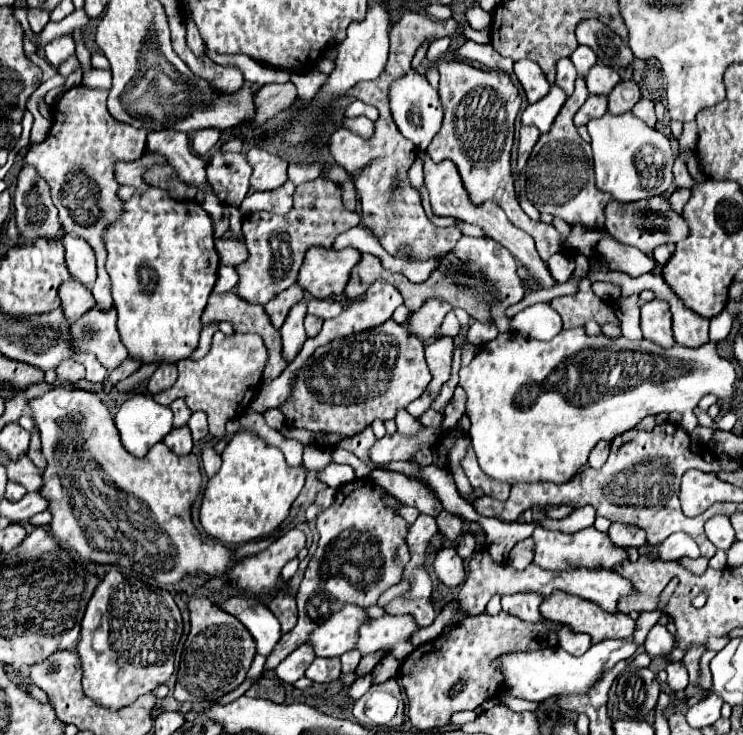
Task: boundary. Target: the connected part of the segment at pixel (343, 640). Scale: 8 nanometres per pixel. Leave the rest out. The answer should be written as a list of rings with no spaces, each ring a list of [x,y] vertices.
[[[345,606],[331,614],[321,626],[317,626],[309,636],[307,644],[319,658],[333,658],[353,650],[357,640],[357,628],[365,620],[365,610],[357,606]]]

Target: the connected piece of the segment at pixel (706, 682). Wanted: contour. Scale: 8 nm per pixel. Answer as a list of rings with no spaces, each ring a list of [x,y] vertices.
[[[706,651],[699,660],[700,678],[697,680],[697,686],[703,688],[703,690],[709,690],[712,686],[712,675],[709,665],[715,655],[716,652],[714,651]]]

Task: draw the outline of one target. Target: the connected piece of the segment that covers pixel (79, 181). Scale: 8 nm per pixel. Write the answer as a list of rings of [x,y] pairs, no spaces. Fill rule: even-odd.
[[[75,86],[75,88],[67,90],[65,96],[53,106],[53,128],[51,128],[49,136],[41,144],[29,146],[29,150],[23,158],[25,166],[33,166],[51,186],[53,204],[59,210],[59,220],[61,220],[65,232],[85,238],[91,244],[91,248],[95,250],[99,276],[97,276],[97,282],[91,292],[95,298],[95,306],[103,312],[113,308],[113,298],[109,292],[111,280],[109,280],[109,274],[105,272],[105,246],[101,244],[101,232],[105,232],[105,226],[109,226],[117,218],[117,212],[121,212],[121,204],[123,204],[123,200],[117,196],[119,184],[117,184],[117,180],[113,180],[113,164],[117,160],[133,162],[133,160],[141,158],[145,152],[145,140],[147,140],[147,132],[129,128],[127,124],[117,124],[109,116],[109,112],[105,108],[105,100],[107,100],[107,90],[97,90],[97,88],[87,88],[87,86]]]

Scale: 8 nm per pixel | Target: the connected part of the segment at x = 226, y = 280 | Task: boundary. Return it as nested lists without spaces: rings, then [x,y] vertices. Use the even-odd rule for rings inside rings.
[[[220,265],[213,292],[224,293],[230,291],[237,284],[237,282],[238,275],[235,272],[235,268]]]

